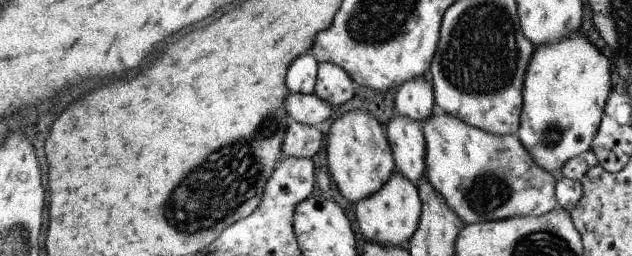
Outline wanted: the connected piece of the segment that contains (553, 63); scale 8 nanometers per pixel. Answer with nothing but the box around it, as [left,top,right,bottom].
[516,31,610,173]

